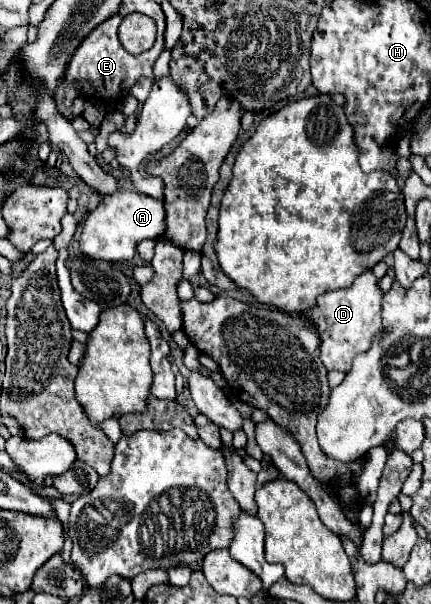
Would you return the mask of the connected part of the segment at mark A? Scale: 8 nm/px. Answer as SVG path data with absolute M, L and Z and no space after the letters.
M115 190L101 198L99 206L87 216L83 232L79 238L81 252L91 258L101 258L107 262L131 260L137 252L137 244L145 238L159 238L165 232L165 208L163 202L139 194L135 190Z

